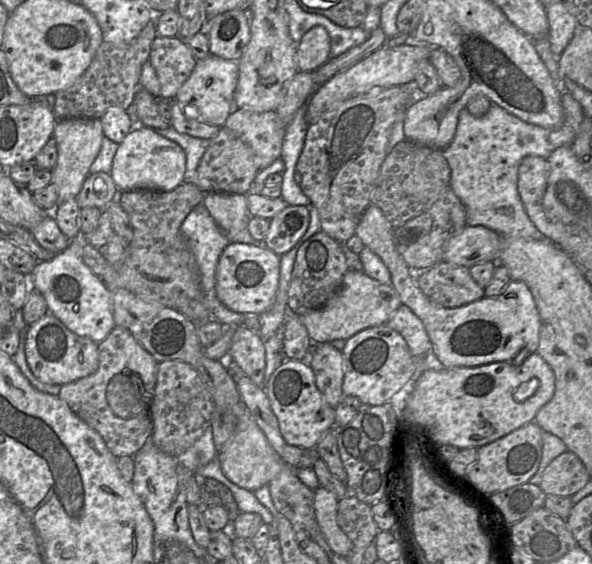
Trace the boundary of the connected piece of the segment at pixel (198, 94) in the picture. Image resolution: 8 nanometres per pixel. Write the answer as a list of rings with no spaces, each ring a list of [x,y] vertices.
[[[208,55],[197,60],[189,78],[180,87],[176,100],[184,104],[184,113],[210,125],[222,127],[234,107],[234,92],[238,83],[238,62]]]

